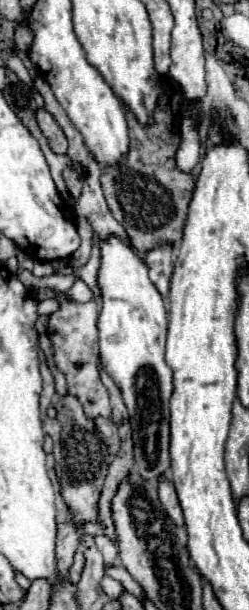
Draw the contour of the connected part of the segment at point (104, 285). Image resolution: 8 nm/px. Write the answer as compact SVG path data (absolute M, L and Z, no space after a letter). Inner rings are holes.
M110 235L100 241L100 269L98 287L102 291L102 311L98 317L98 337L100 337L100 361L116 381L122 391L126 409L130 413L130 427L134 437L134 461L138 473L144 479L156 479L168 471L168 441L170 441L170 409L168 399L172 393L172 369L164 363L164 343L166 343L166 301L156 291L148 279L148 269L144 259L118 235Z

